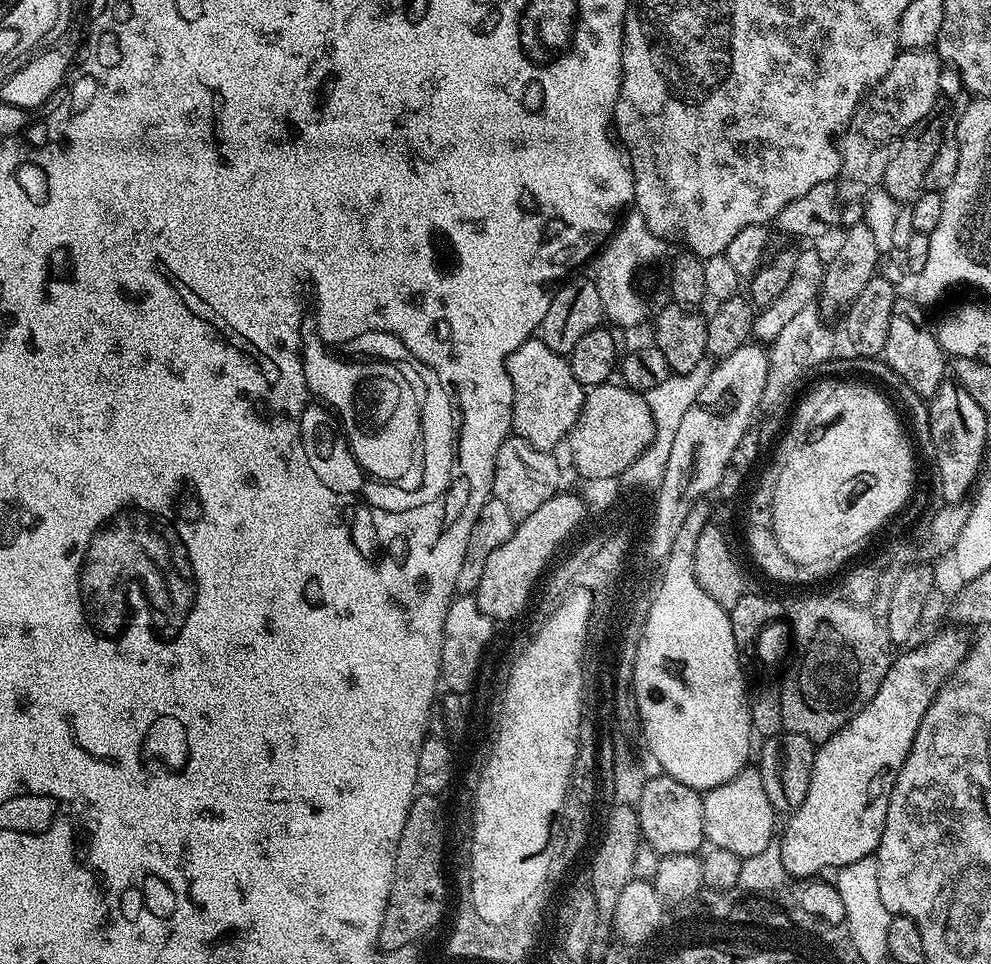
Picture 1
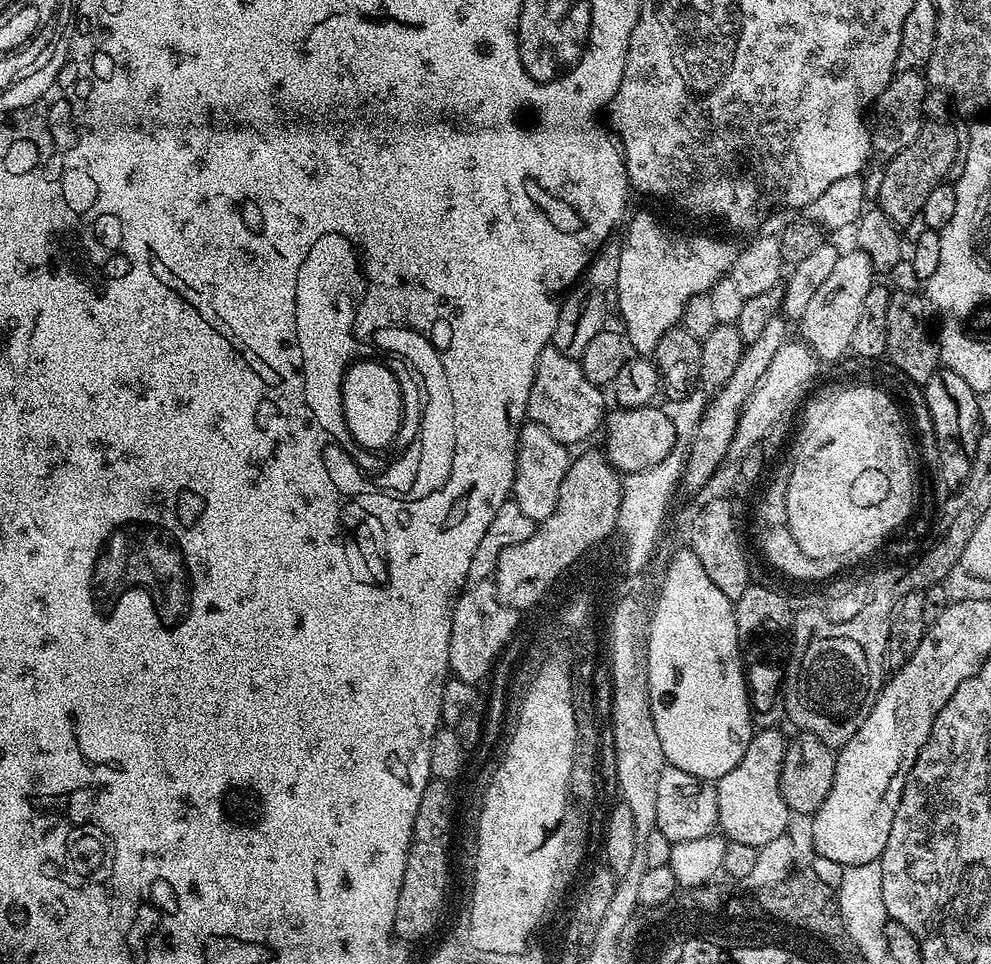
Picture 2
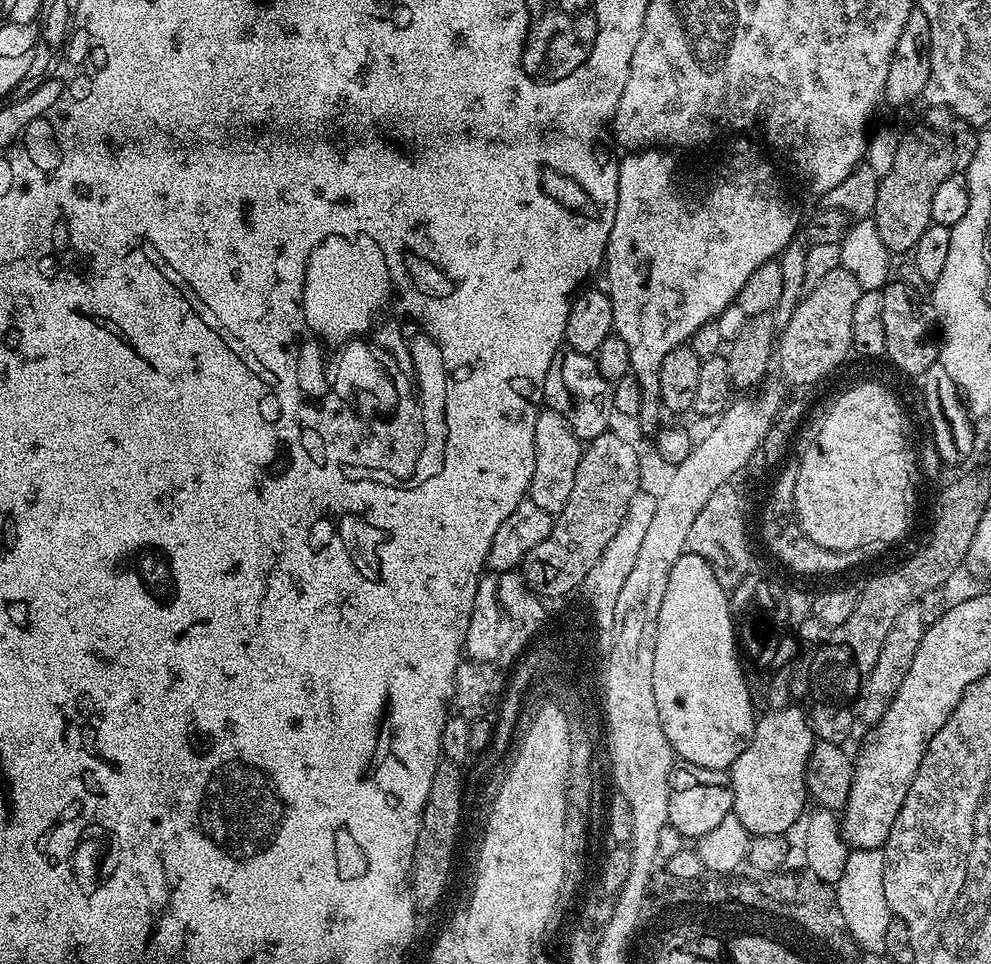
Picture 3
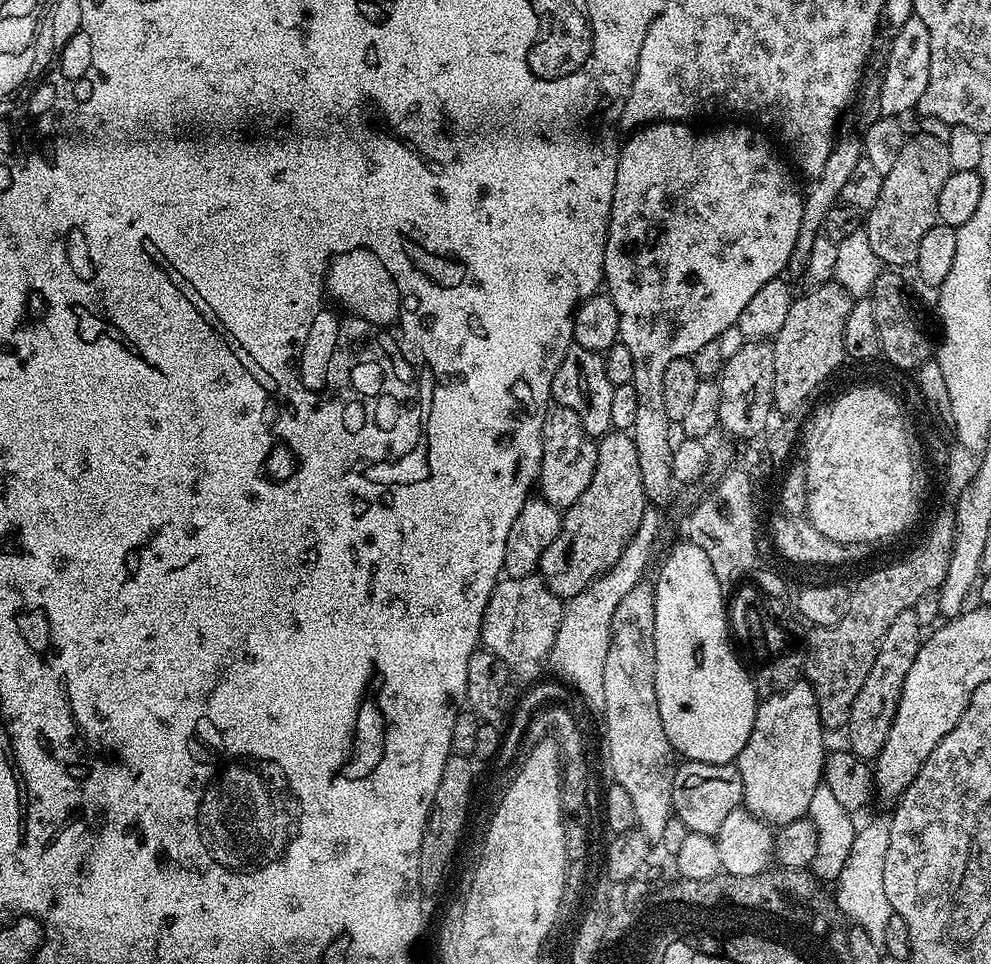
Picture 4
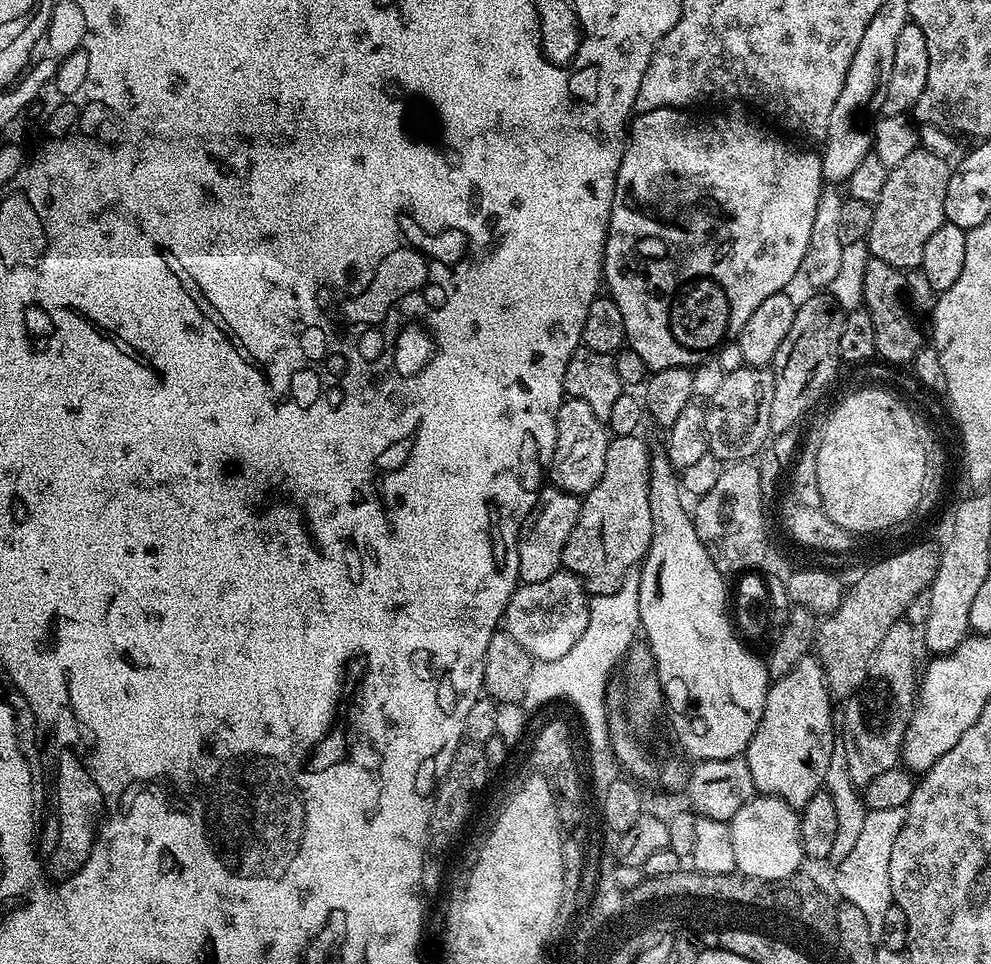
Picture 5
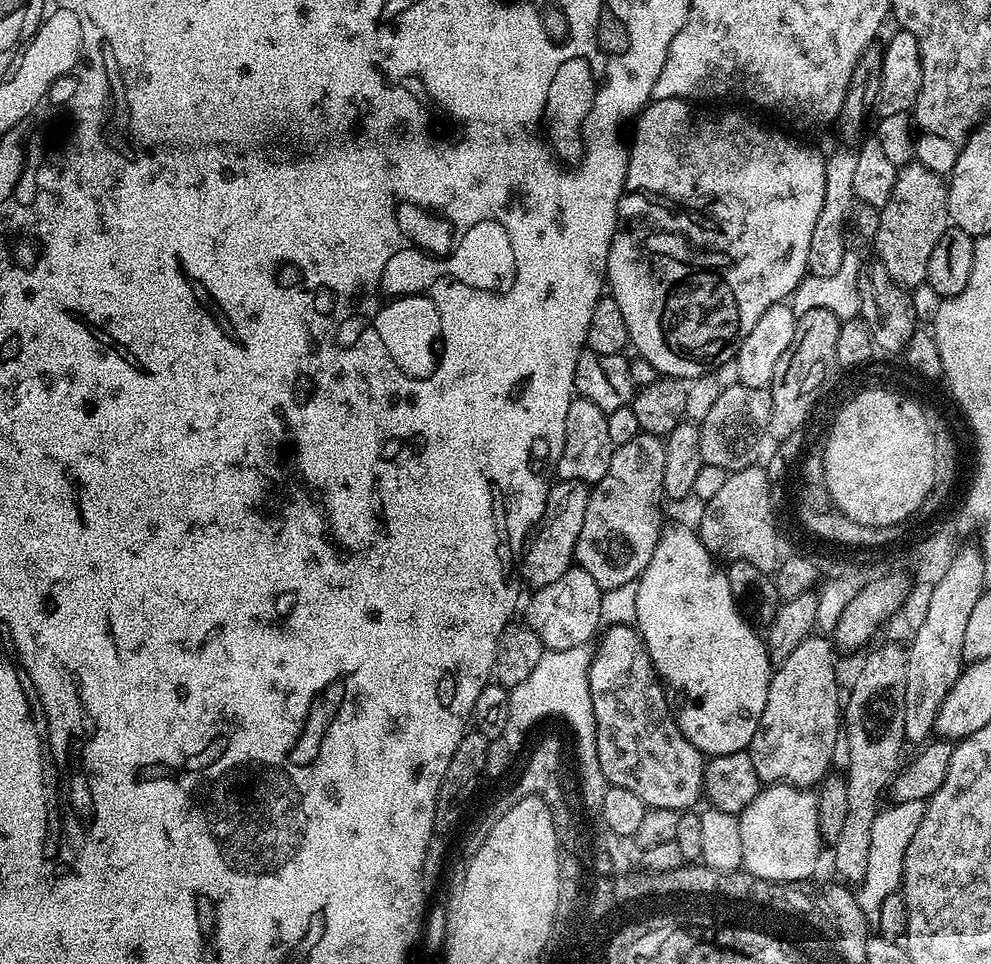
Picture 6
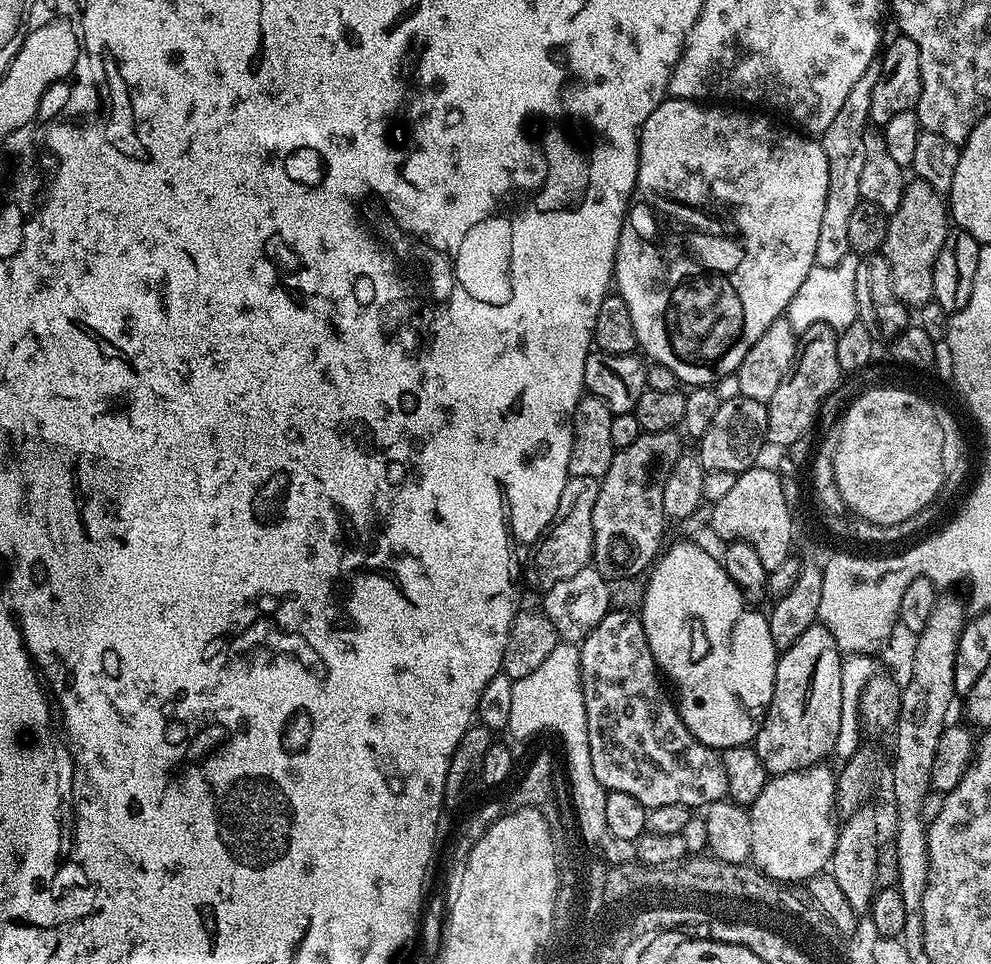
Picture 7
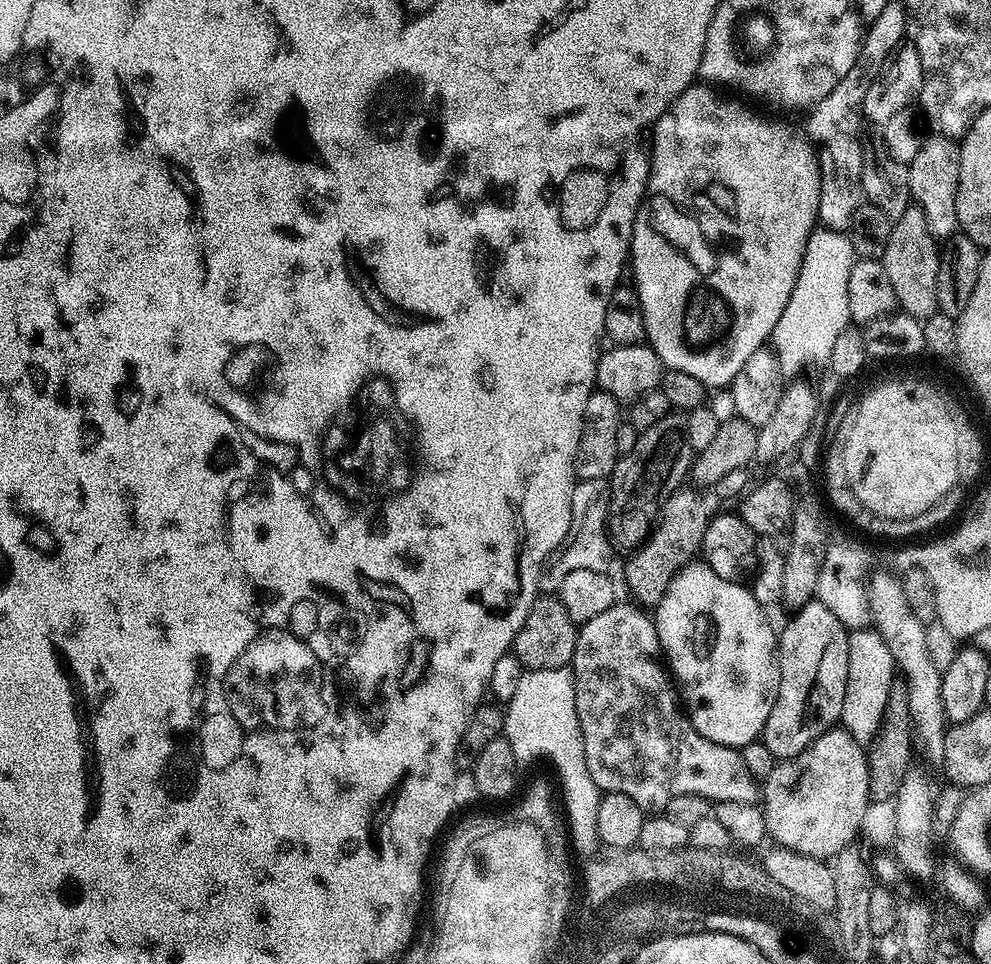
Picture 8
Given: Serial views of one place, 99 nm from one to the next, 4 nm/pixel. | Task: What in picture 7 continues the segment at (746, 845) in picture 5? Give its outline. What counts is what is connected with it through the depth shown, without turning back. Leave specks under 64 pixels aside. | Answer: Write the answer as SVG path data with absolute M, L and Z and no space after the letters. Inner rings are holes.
M819 762L797 772L772 776L767 786L762 790L762 794L758 794L758 798L750 805L753 824L751 859L754 861L755 867L772 880L777 882L792 882L788 880L806 882L816 873L825 871L831 865L838 833L836 817L837 773L833 770L831 772L826 765L827 763Z

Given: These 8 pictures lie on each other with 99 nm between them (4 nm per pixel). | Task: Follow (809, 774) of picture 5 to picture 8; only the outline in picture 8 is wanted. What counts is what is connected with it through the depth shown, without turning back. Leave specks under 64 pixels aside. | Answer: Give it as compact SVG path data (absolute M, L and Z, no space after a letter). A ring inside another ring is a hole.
M813 602L797 611L792 616L793 620L778 632L778 659L780 662L780 685L778 686L778 698L774 702L774 706L770 710L770 718L766 718L766 726L762 733L762 739L766 750L770 750L770 754L774 754L777 761L789 760L798 754L802 754L802 750L806 750L821 734L827 732L829 728L835 728L840 724L840 715L842 714L842 702L846 698L846 662L848 661L848 638L849 629L845 628L842 622L838 622L838 618L834 618L834 614L830 614L830 610L824 604Z

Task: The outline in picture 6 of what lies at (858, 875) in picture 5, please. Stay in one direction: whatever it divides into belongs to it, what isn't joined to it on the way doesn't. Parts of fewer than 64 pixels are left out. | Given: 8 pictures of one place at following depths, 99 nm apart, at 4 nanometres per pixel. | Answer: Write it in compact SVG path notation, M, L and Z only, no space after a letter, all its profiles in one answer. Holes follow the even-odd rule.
M919 799L917 801L893 803L890 807L883 807L876 815L874 825L871 826L870 849L866 862L866 870L863 878L859 881L857 896L859 905L866 914L869 927L874 928L879 919L879 909L882 901L887 895L899 889L903 881L904 860L906 848L910 839L921 820L924 817L927 801Z

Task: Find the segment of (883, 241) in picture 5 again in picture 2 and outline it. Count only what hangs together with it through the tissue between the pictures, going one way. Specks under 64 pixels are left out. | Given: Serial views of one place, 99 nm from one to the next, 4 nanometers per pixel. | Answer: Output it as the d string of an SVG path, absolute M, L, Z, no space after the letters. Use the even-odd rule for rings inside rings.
M927 119L923 121L920 125L918 137L912 139L902 151L895 153L889 159L892 161L888 165L883 165L878 207L886 214L886 218L890 218L892 224L903 226L903 224L910 223L912 219L915 221L919 217L922 206L926 206L926 197L929 196L930 190L934 190L934 186L945 183L951 164L960 154L958 134L950 125L951 123L941 120Z

